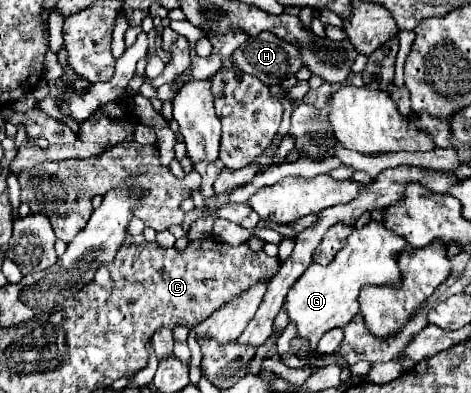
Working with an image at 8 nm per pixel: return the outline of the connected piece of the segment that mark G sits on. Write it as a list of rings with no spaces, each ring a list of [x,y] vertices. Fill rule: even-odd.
[[[370,220],[362,228],[354,228],[348,236],[348,244],[336,254],[328,266],[316,262],[306,268],[298,278],[298,284],[290,288],[286,296],[286,310],[292,322],[298,326],[298,336],[310,340],[310,348],[316,348],[322,334],[332,328],[346,326],[358,314],[358,292],[362,286],[402,286],[402,274],[398,268],[400,252],[406,248],[406,240],[382,222]]]

